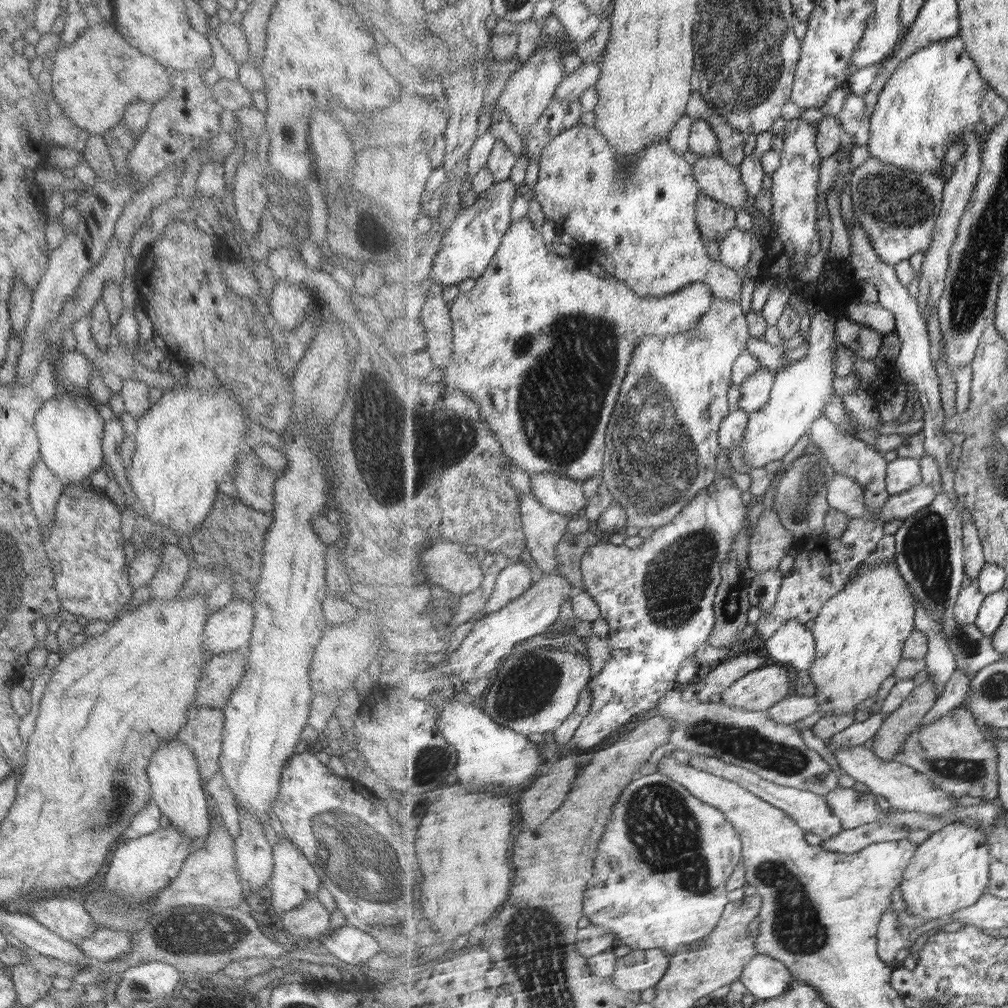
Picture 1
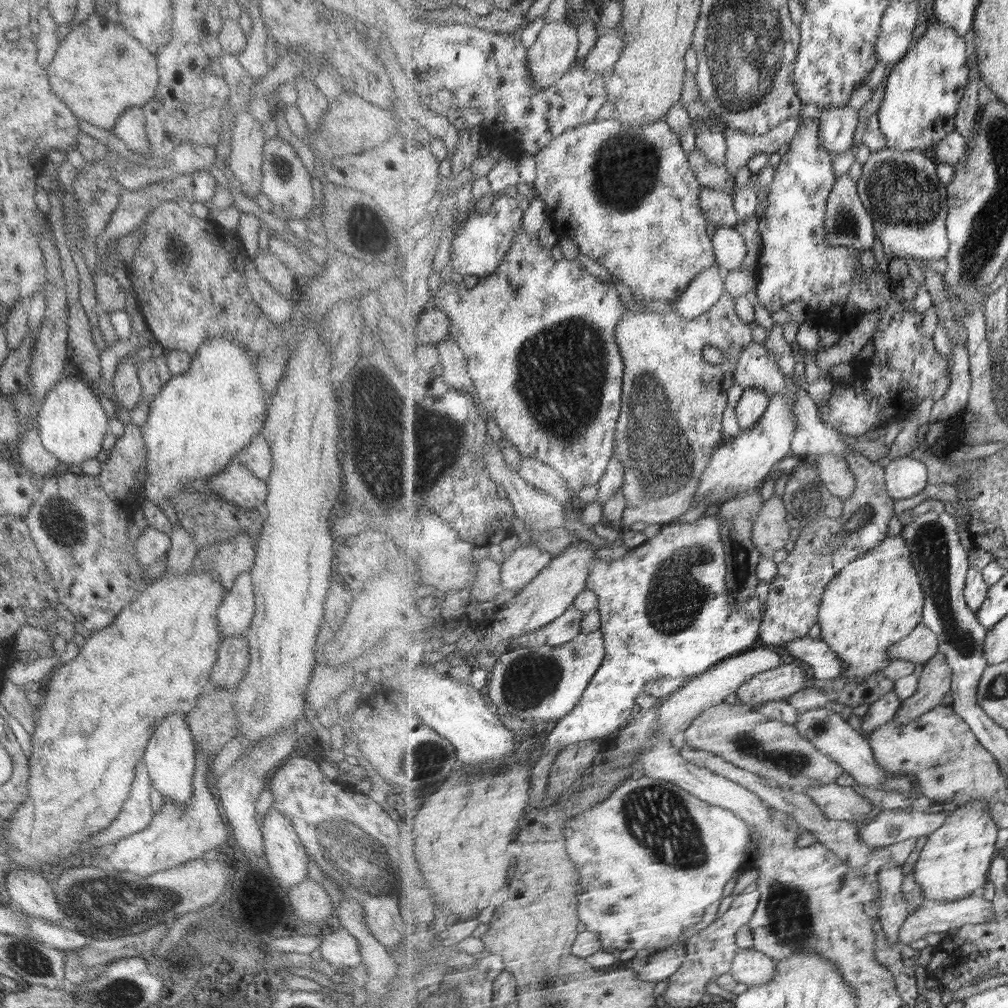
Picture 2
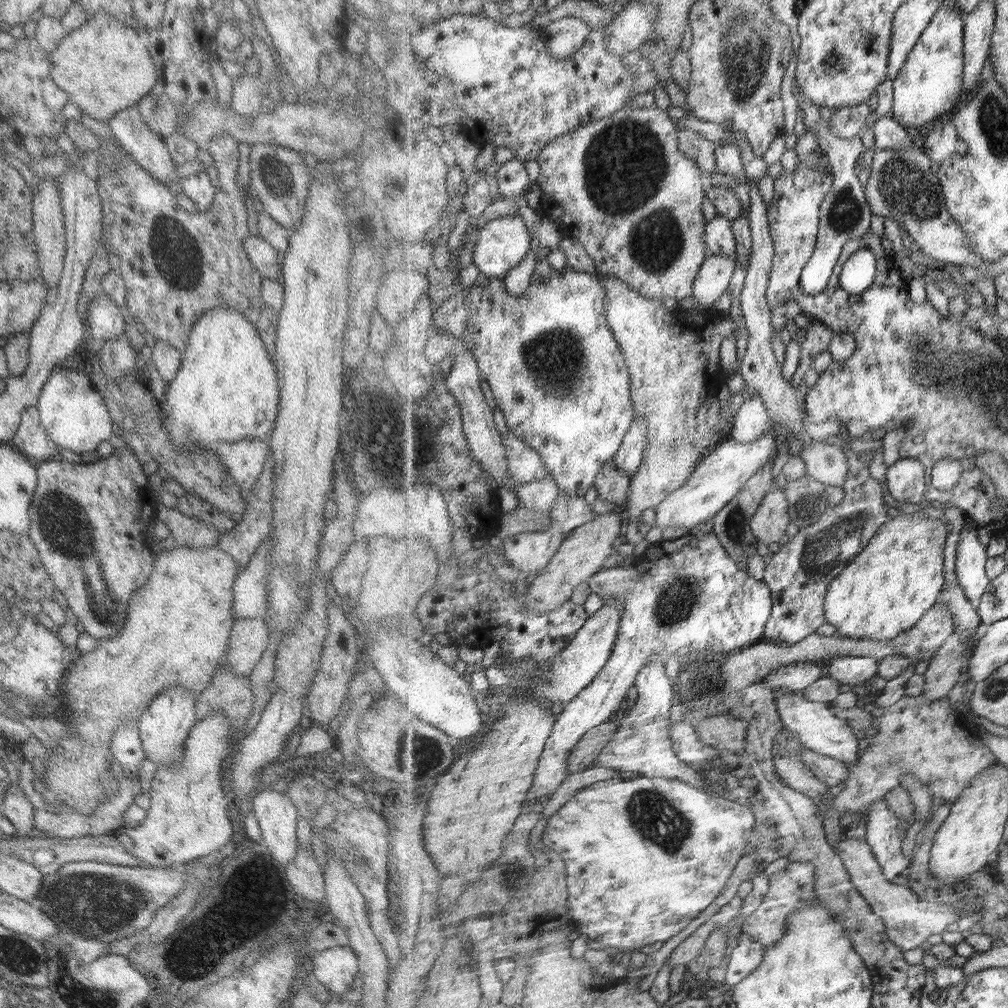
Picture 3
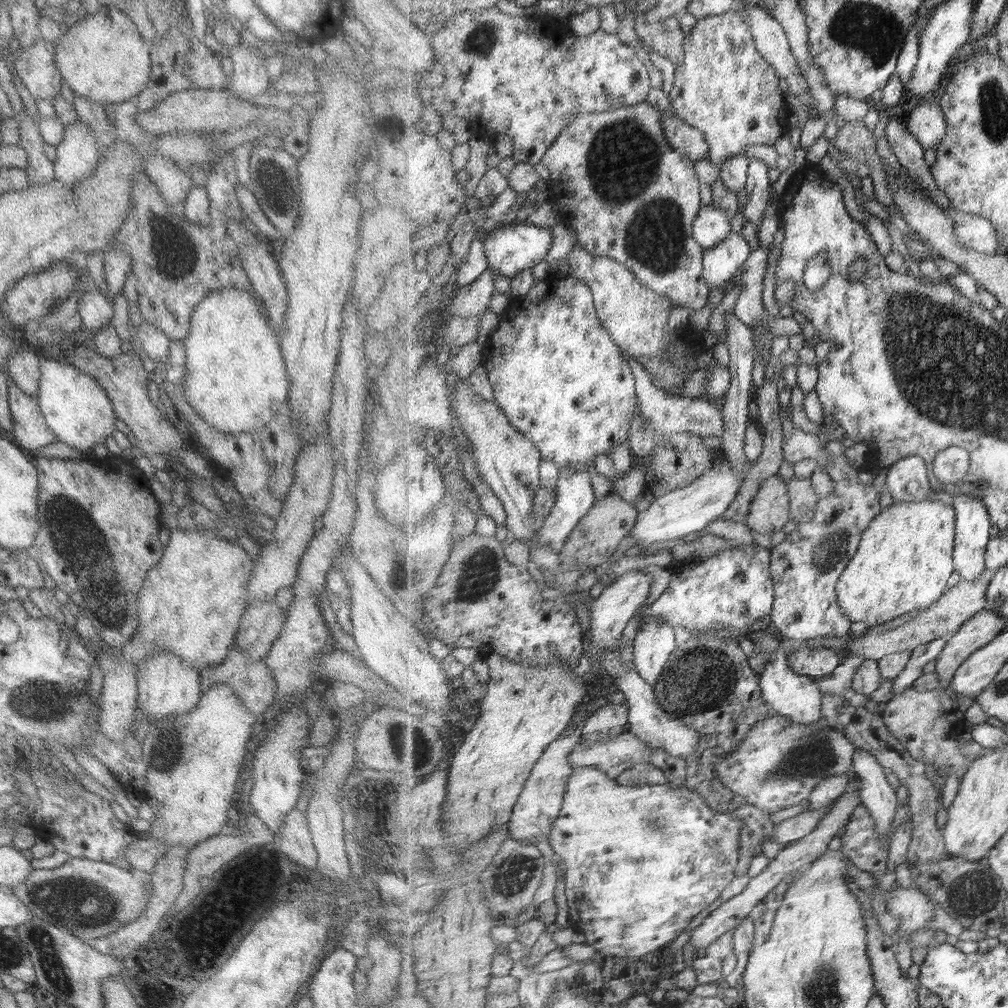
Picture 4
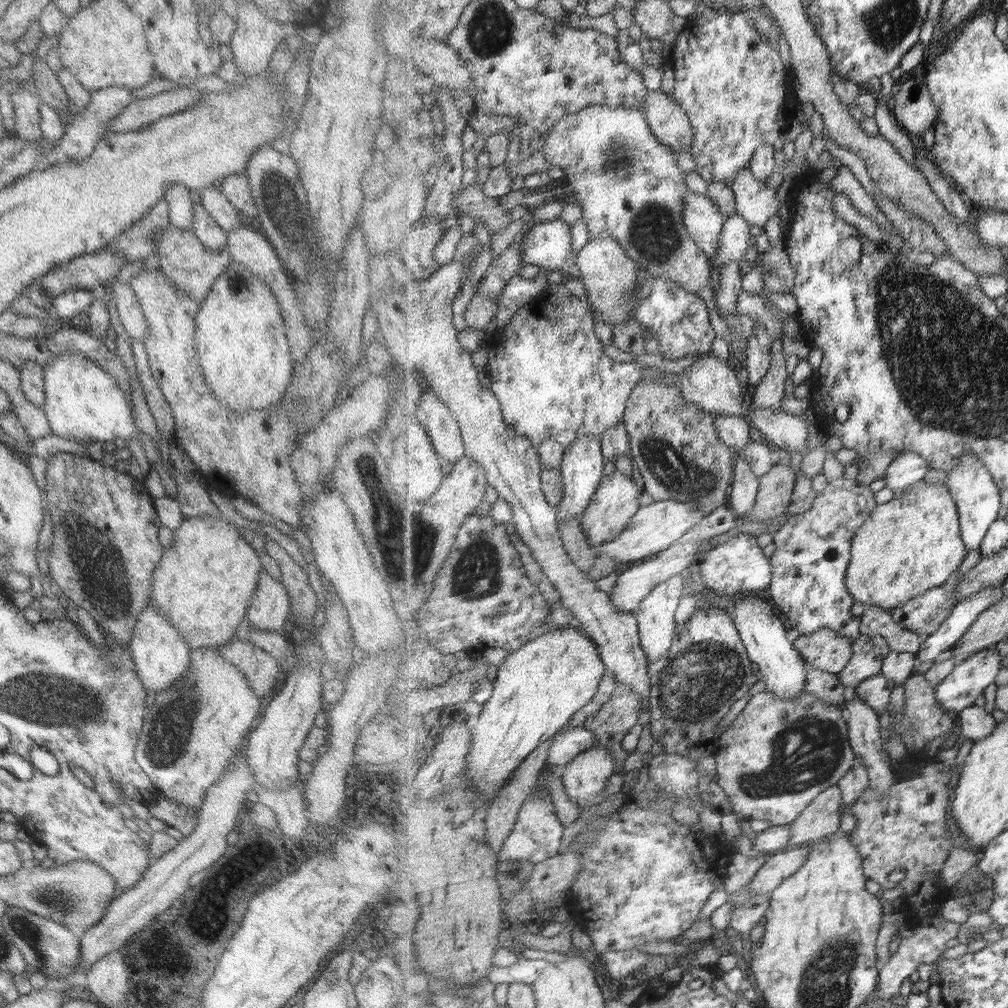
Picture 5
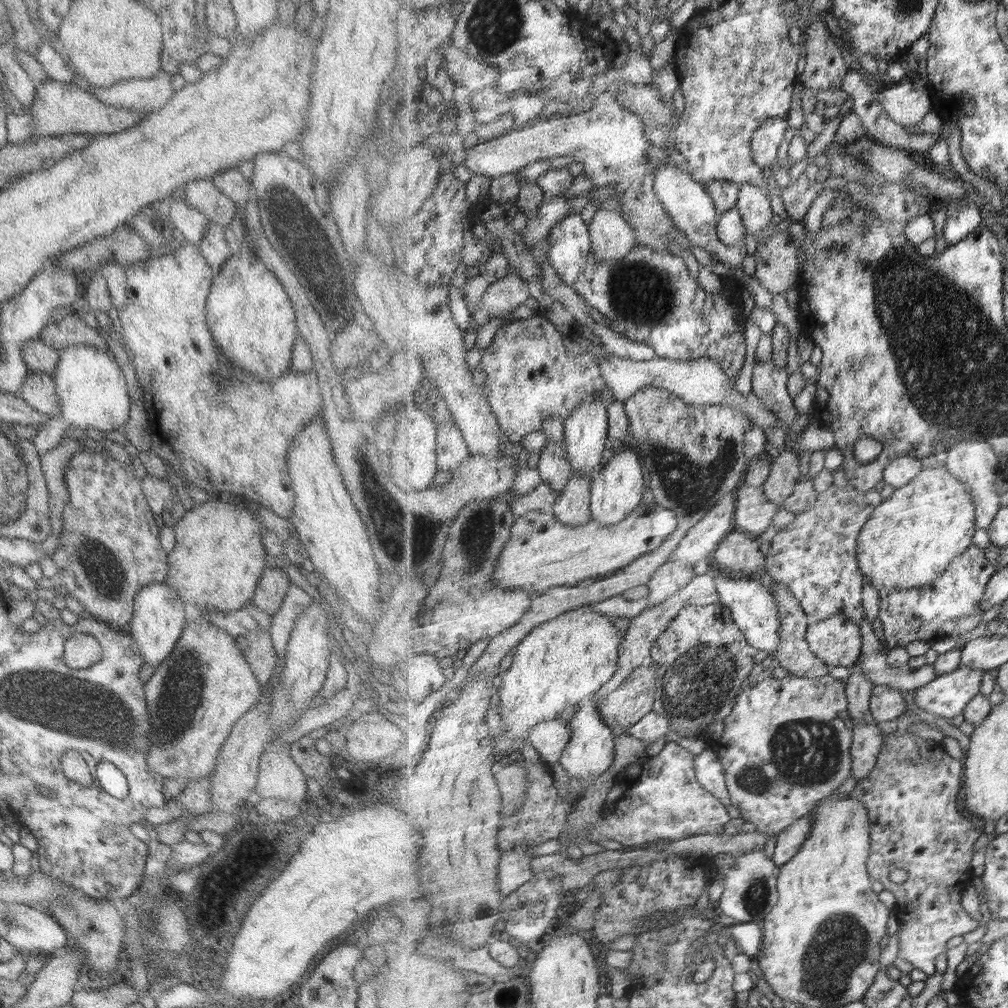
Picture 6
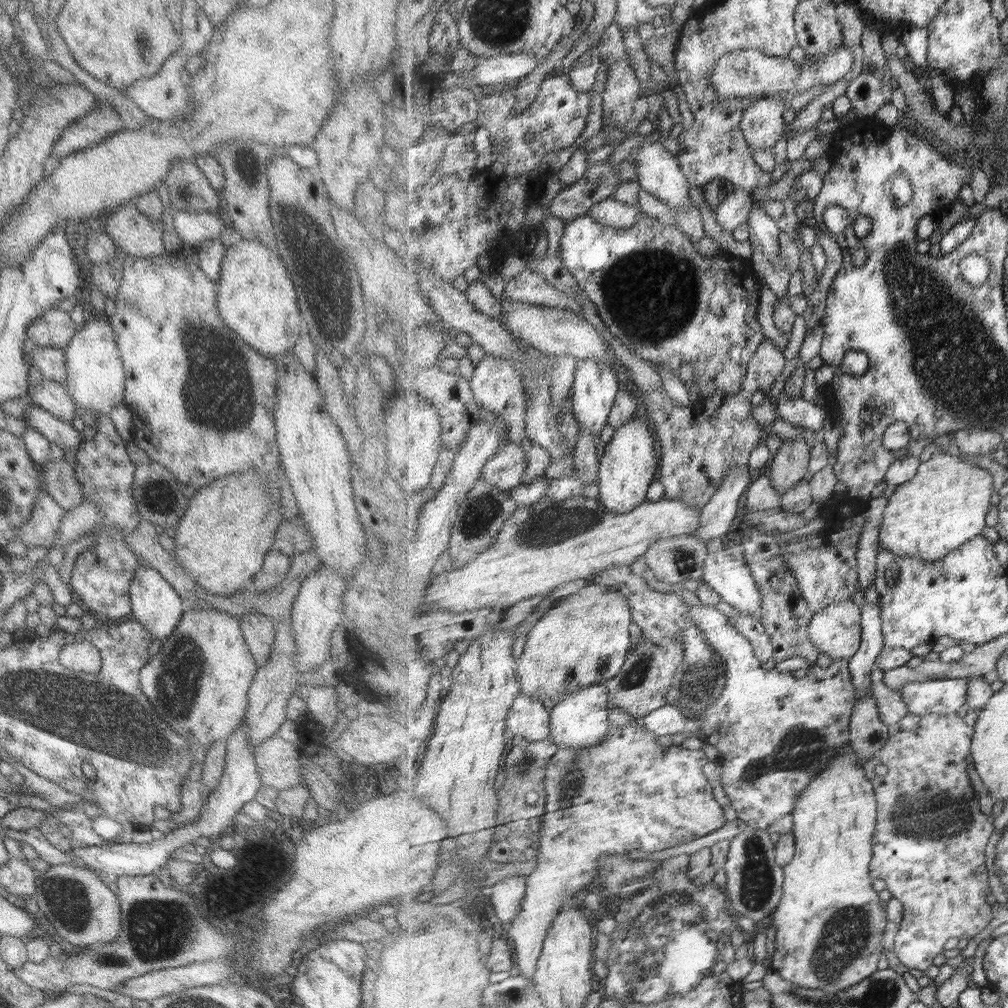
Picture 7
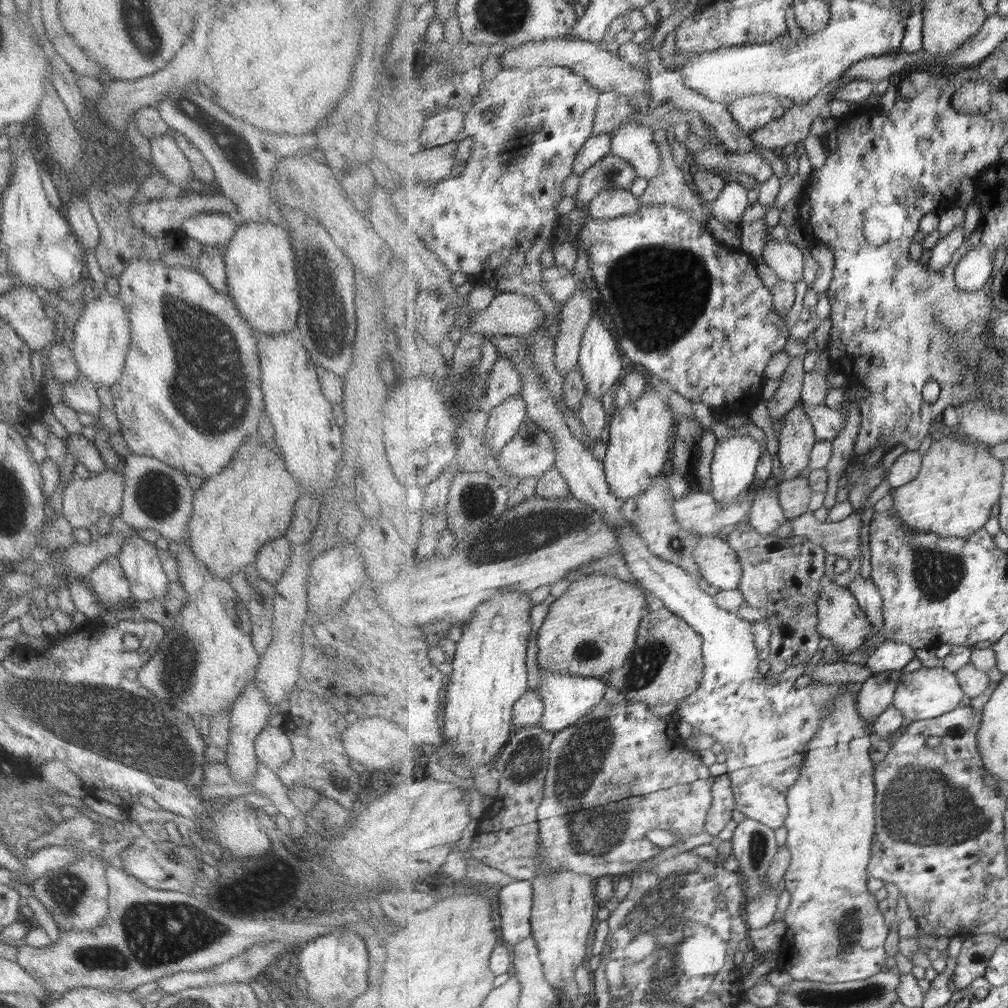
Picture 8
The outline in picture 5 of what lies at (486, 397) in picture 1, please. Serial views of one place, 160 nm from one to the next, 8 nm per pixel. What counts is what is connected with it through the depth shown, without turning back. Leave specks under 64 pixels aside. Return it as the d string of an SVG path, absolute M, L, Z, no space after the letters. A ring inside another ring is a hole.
M741 215L727 217L719 241L719 248L712 260L712 267L719 270L721 265L739 262L745 258L749 246L754 244L751 237L751 223ZM541 294L512 316L503 328L499 343L492 347L485 366L491 374L490 389L501 401L509 426L529 437L534 446L554 438L567 449L584 436L603 437L604 432L625 421L633 389L644 378L644 366L637 358L620 363L605 354L595 332L596 315L590 305L574 295L564 303L556 303Z

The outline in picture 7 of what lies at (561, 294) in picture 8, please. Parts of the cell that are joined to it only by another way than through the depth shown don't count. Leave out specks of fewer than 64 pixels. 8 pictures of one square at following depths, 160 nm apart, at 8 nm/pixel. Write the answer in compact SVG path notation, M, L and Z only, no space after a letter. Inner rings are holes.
M525 269L512 279L506 279L501 299L503 296L511 302L530 302L535 305L581 311L579 302L551 286L543 279L543 275L530 269Z

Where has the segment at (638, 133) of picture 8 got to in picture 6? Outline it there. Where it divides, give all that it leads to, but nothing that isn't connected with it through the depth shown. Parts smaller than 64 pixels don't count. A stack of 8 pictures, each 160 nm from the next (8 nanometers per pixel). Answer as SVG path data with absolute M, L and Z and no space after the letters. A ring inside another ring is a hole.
M668 160L658 165L658 178L656 178L656 193L664 204L667 212L671 215L676 226L689 237L695 246L700 246L723 265L729 264L737 273L747 256L745 248L729 248L727 244L719 240L718 222L720 214L717 212L713 197L706 191L705 185L697 182L687 171L681 170L675 162Z

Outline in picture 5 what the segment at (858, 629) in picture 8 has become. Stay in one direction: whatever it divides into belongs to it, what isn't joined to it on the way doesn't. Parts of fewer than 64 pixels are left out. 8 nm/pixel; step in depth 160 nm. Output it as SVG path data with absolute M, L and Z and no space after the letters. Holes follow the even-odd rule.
M830 628L813 634L794 635L793 641L806 662L833 674L839 674L853 656L854 640Z

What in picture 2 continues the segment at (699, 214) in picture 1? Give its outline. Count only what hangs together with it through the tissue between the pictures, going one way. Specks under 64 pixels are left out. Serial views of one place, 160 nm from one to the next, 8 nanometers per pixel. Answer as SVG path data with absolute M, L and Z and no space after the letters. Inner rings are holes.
M704 187L700 194L700 203L706 214L705 218L715 227L720 225L733 228L739 223L740 214L734 205L732 194Z

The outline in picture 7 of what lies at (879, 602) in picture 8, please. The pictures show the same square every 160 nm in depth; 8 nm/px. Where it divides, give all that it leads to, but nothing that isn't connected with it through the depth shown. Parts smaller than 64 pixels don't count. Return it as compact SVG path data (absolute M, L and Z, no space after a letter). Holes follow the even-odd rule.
M877 604L863 605L862 634L863 641L857 654L850 658L850 674L853 686L856 686L856 698L864 698L872 688L873 668L878 665L880 652L886 647L884 643L881 606Z

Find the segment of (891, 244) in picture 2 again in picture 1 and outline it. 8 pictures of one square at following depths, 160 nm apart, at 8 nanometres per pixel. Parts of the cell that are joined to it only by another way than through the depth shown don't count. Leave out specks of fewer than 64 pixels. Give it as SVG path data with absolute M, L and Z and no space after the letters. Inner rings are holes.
M871 156L865 164L853 168L850 185L854 206L853 217L862 224L873 248L887 264L895 266L909 260L917 252L925 254L929 250L933 242L936 220L942 209L946 181L939 173L919 174L912 170L903 170L892 164L885 164L874 156Z

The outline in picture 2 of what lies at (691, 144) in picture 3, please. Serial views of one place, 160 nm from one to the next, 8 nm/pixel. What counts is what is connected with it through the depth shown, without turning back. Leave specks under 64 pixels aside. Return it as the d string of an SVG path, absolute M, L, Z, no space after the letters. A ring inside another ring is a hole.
M698 148L689 155L690 165L698 176L698 181L703 187L720 190L721 192L734 192L735 181L733 181L726 165L719 166L711 162Z

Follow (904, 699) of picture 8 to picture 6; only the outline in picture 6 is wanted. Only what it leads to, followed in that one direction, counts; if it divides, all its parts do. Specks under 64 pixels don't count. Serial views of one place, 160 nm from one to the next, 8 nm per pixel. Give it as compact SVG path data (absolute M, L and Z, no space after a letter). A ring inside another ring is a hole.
M960 665L957 670L938 675L927 686L918 688L914 696L915 703L919 708L943 718L950 719L953 716L959 716L959 714L963 715L973 698L981 692L985 672L986 670Z

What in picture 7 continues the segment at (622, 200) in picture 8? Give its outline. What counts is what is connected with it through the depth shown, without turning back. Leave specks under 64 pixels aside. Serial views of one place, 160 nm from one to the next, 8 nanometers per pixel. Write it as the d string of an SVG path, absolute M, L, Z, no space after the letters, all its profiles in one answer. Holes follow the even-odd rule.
M612 196L594 204L589 215L597 222L613 228L631 228L637 222L639 210L634 205L621 202Z

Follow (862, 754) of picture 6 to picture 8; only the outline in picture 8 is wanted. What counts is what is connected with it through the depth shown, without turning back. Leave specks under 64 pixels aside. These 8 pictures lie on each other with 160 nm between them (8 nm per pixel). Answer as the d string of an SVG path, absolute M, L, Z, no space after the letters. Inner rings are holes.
M901 670L874 673L861 684L856 698L857 711L868 722L871 731L877 718L894 704L894 694L903 674Z

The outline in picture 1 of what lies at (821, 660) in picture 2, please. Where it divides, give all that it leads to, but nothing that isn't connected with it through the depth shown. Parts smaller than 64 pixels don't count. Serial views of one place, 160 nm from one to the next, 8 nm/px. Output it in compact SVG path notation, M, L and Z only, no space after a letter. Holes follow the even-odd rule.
M797 619L788 620L764 644L767 654L776 664L792 667L797 671L809 671L816 659L816 638L813 631Z

